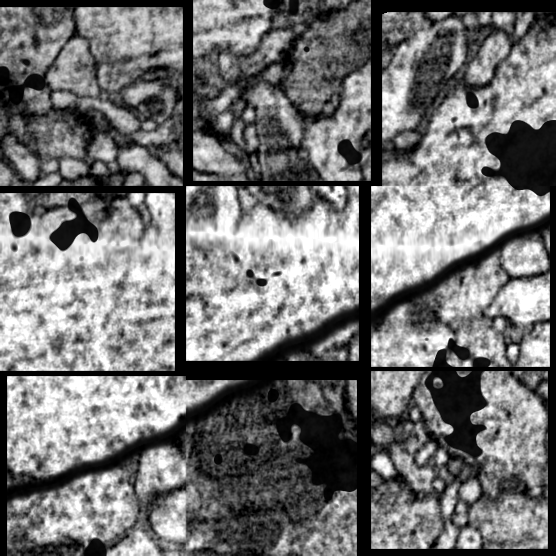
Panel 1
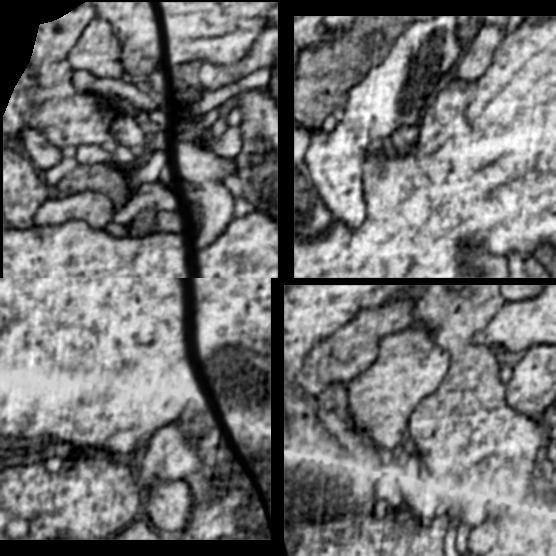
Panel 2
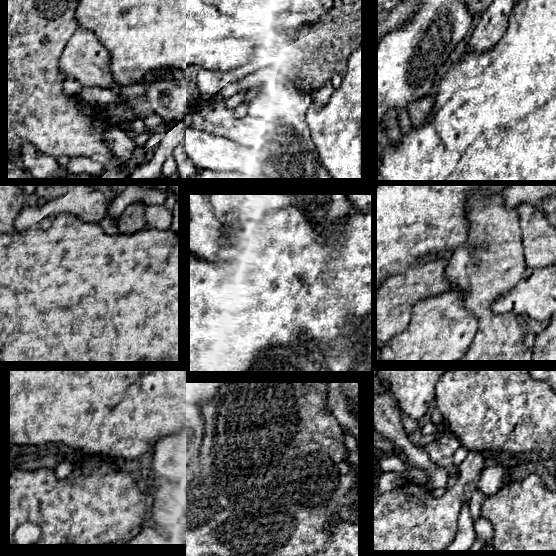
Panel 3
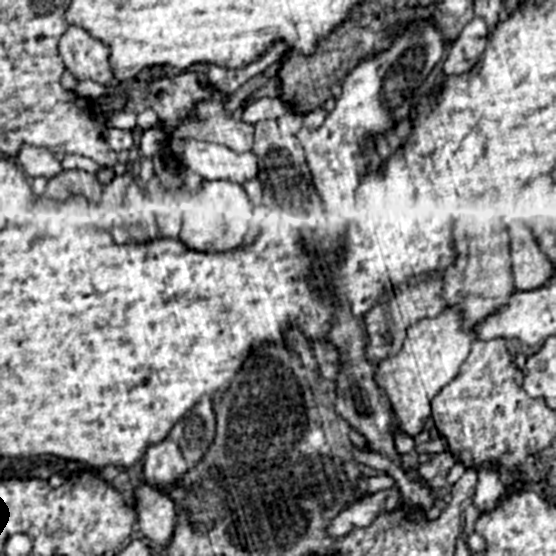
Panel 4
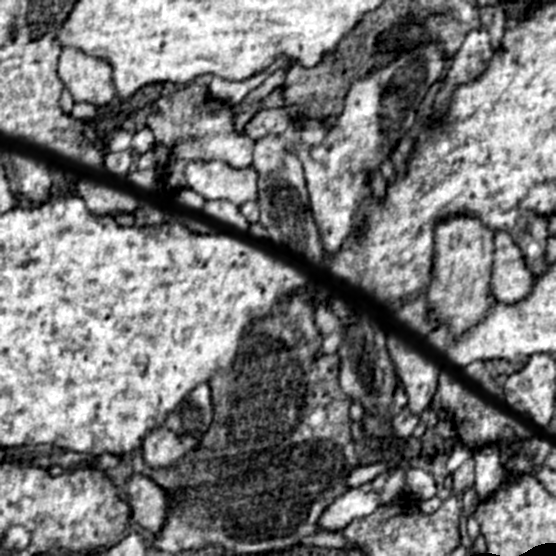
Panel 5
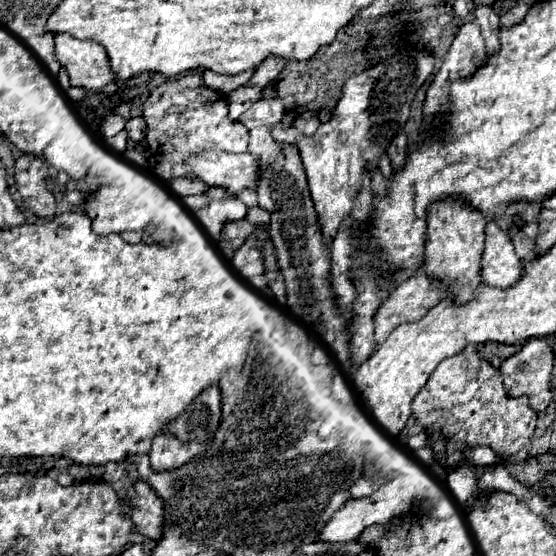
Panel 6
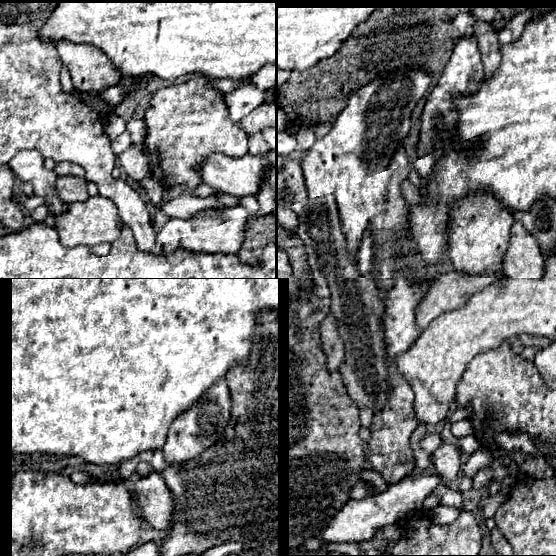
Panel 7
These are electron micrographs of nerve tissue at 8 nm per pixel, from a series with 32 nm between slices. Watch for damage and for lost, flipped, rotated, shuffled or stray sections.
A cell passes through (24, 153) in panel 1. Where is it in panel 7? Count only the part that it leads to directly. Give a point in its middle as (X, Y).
(28, 166)

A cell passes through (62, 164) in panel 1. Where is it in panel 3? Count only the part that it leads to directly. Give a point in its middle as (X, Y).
(77, 165)

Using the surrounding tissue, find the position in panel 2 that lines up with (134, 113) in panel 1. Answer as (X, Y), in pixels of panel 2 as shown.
(156, 96)

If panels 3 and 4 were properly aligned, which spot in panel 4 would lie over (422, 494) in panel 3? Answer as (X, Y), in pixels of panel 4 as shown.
(417, 513)

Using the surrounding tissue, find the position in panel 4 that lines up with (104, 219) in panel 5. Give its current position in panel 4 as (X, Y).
(100, 238)

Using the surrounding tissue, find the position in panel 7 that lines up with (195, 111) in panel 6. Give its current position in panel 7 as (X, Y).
(195, 114)

